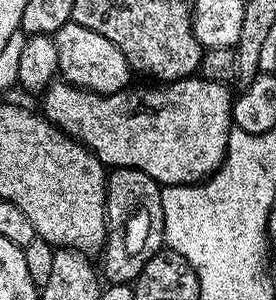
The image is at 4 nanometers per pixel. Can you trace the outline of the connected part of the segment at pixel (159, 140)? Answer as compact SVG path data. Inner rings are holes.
M189 77L186 79L174 79L165 82L163 85L152 85L156 87L136 87L115 91L113 95L98 95L95 91L85 91L82 87L76 87L75 84L67 81L53 81L49 83L44 95L44 111L43 118L47 119L53 127L60 128L66 135L71 135L73 139L84 144L101 163L109 168L133 167L142 173L146 173L157 183L161 185L175 185L178 183L198 183L205 177L211 176L216 168L224 161L224 154L228 151L228 133L233 130L232 121L232 104L233 96L228 96L229 88L222 83L211 83L209 79L199 77Z

